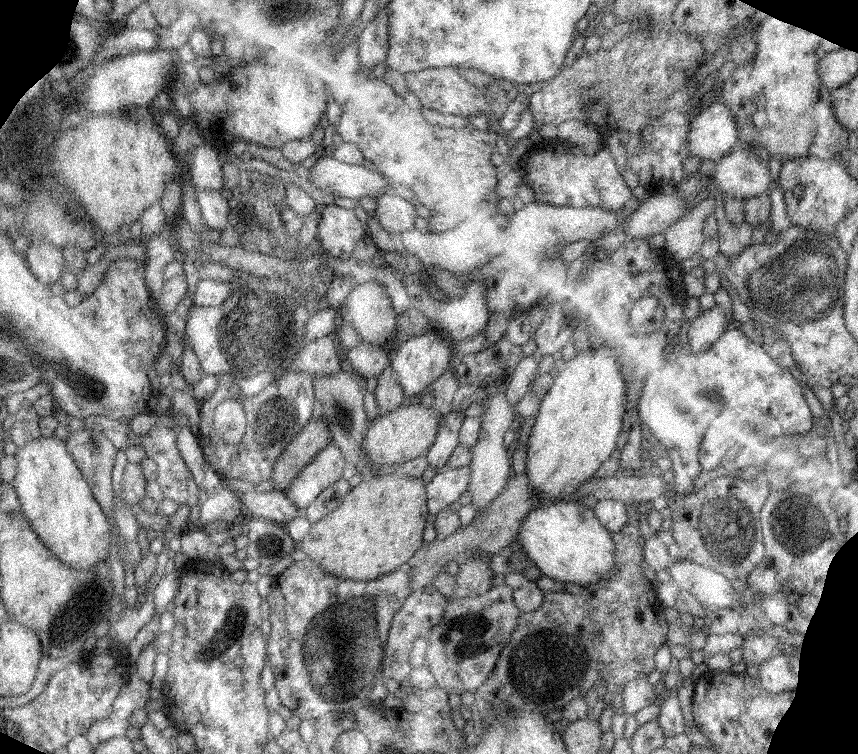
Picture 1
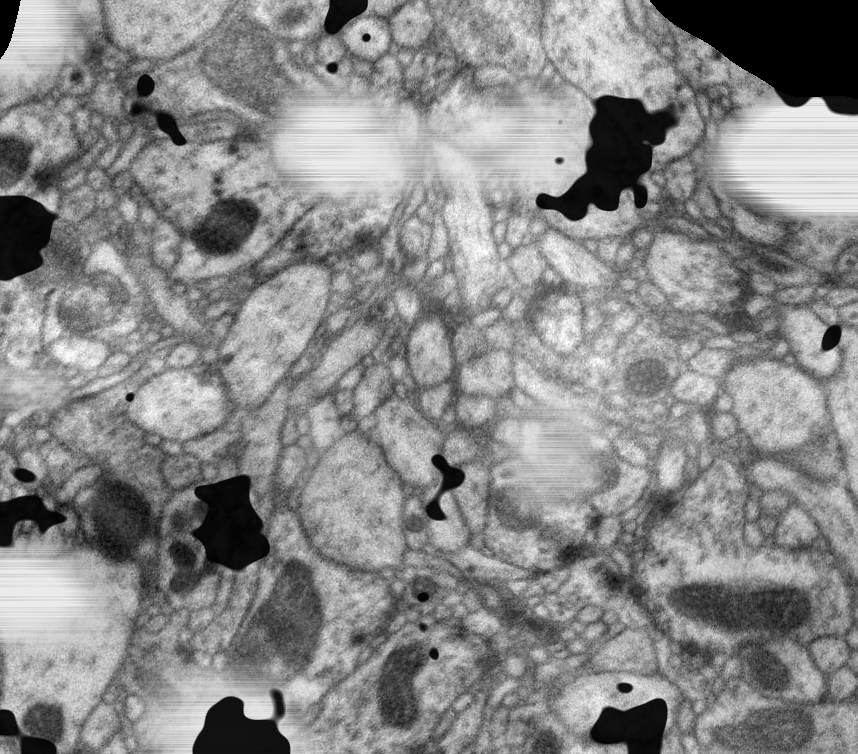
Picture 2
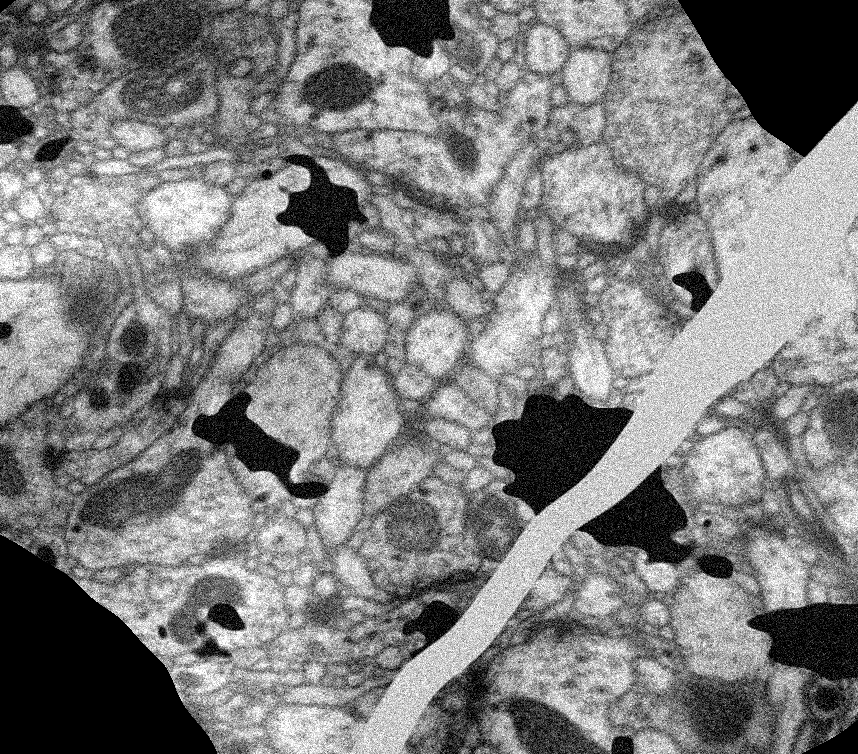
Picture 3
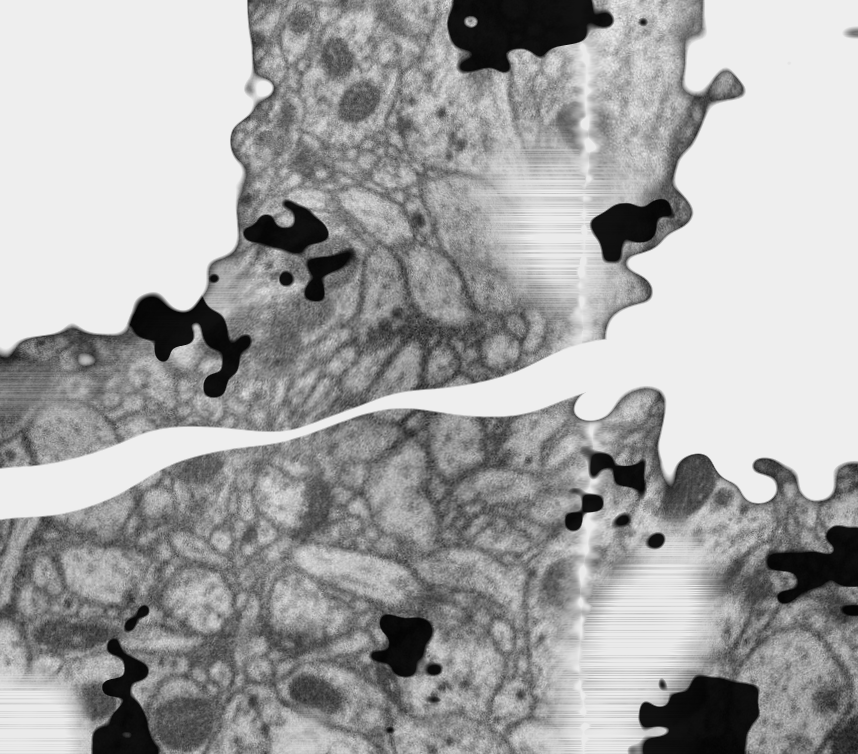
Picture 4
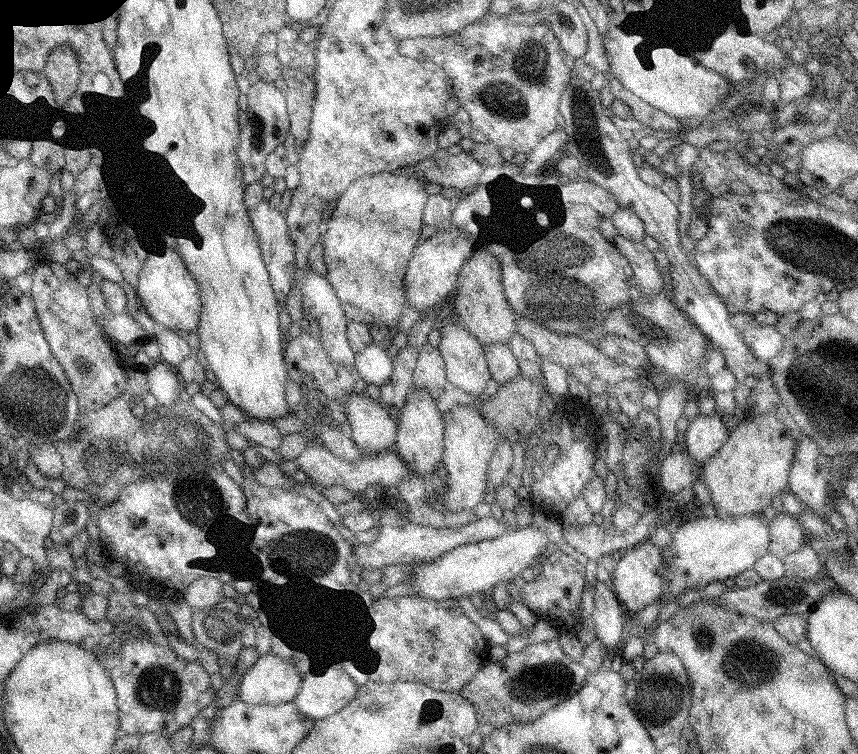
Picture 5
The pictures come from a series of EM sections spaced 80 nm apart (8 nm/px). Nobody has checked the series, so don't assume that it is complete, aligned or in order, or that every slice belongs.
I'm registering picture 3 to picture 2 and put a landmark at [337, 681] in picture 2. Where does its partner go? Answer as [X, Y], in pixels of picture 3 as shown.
[156, 565]

